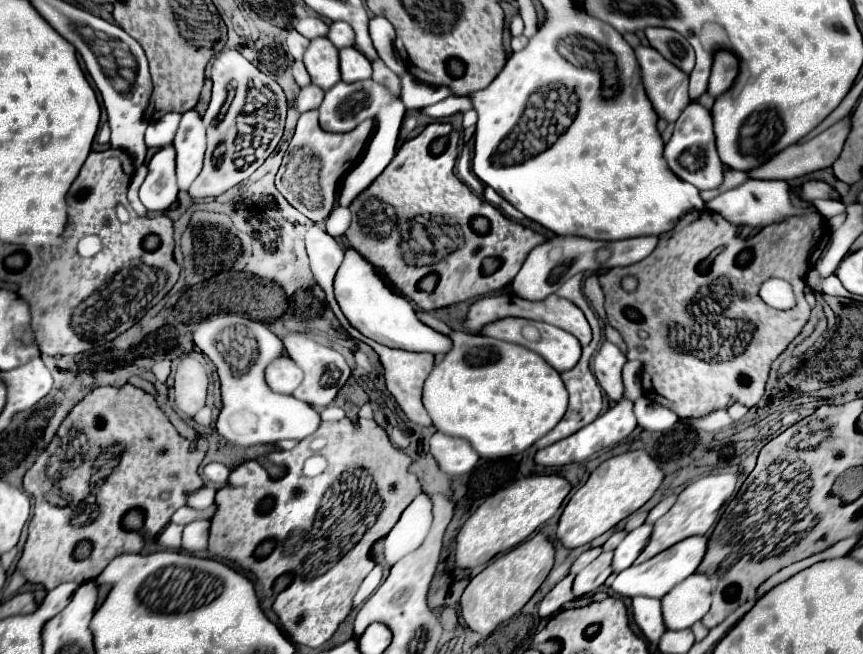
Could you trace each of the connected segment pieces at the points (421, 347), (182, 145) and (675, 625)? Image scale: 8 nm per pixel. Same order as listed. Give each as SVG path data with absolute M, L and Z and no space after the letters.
M349 249L345 253L345 259L337 271L335 277L335 299L349 319L349 323L361 331L365 337L393 347L393 349L405 349L405 351L429 351L433 355L441 353L445 355L451 349L451 339L433 331L431 327L423 325L415 317L415 309L411 303L403 297L393 293L383 279L375 273L373 265L369 265L355 249Z
M191 109L181 117L179 129L173 139L173 147L177 151L177 183L181 191L187 191L195 177L201 173L205 145L205 125L201 121L201 115Z
M693 573L677 587L673 587L663 599L665 627L673 631L689 629L701 621L711 607L711 581L707 575Z

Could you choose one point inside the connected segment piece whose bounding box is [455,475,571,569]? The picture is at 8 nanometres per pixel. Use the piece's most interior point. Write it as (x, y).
(515, 512)

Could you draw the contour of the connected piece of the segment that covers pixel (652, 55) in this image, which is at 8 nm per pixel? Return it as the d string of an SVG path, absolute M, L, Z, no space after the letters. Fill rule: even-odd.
M639 45L635 55L641 65L645 91L657 115L669 123L677 121L681 111L689 105L689 77L673 63L665 61L665 57L661 57L661 53L657 53L653 47Z

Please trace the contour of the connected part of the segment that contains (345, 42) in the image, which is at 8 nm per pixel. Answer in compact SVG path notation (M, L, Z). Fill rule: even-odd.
M337 21L329 27L329 35L327 39L337 47L337 49L343 49L343 47L351 47L355 43L355 31L351 29L349 23L343 23L343 21Z

